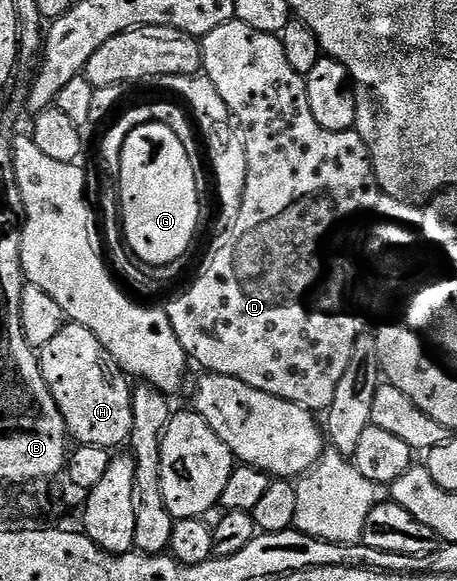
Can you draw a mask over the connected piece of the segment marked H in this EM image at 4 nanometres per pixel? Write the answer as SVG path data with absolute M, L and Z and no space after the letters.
M63 325L62 330L42 347L40 361L52 400L56 400L56 408L60 408L69 437L75 443L96 444L109 451L129 443L132 432L131 383L88 328Z

